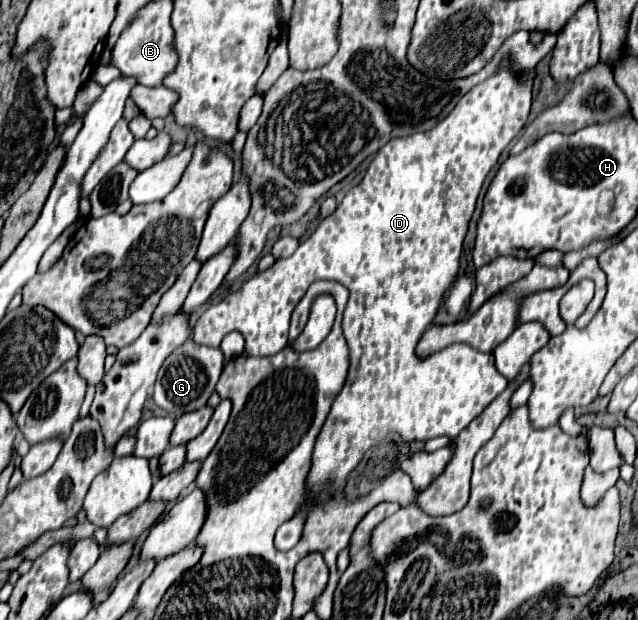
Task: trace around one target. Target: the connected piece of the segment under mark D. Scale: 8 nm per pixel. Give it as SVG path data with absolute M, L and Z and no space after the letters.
M502 60L502 64L498 66L498 70L494 72L492 78L486 78L484 82L480 82L478 86L474 86L468 94L464 94L460 98L460 102L456 104L456 108L430 132L420 132L420 134L412 134L412 136L406 136L406 138L394 138L390 140L388 144L382 146L382 150L376 152L376 156L372 158L362 182L358 186L354 186L346 198L342 200L342 204L334 210L332 216L324 218L324 222L318 226L318 230L298 246L298 250L290 256L290 258L280 258L274 262L272 268L264 270L262 274L250 278L248 282L242 284L240 290L228 294L222 302L210 306L200 318L198 322L194 324L194 342L198 342L200 345L219 347L219 341L225 336L225 330L227 328L236 328L238 332L242 332L242 336L246 338L246 356L274 356L278 354L280 350L284 350L288 346L288 322L290 322L290 314L294 310L294 306L300 302L300 298L304 296L306 288L314 282L314 280L336 280L340 284L344 284L348 290L350 290L350 300L348 300L348 306L344 310L344 322L342 322L342 330L344 330L344 336L346 336L346 342L348 342L348 348L350 348L350 372L348 372L348 378L346 378L346 384L342 388L342 392L338 394L338 398L334 400L332 404L332 410L326 418L326 424L322 426L320 434L318 434L318 440L316 440L316 446L314 446L314 458L312 458L312 470L308 474L308 484L312 486L312 490L318 494L320 500L326 500L330 498L330 494L338 488L342 488L348 480L348 474L358 466L358 462L362 460L364 452L376 444L378 440L382 440L388 432L398 432L406 442L410 440L428 440L428 438L436 438L436 436L450 436L450 438L456 438L476 416L482 414L482 410L504 390L504 386L508 384L508 380L496 370L494 366L494 356L492 354L484 354L484 352L478 352L474 348L470 348L468 344L452 344L424 360L420 360L416 356L416 344L424 332L424 328L428 328L428 324L432 322L436 310L438 310L438 304L442 302L442 296L444 292L450 288L450 284L454 282L456 278L456 272L458 272L458 262L460 262L460 252L462 252L462 242L464 242L464 234L468 230L468 222L472 218L472 212L476 208L476 200L478 200L478 194L480 194L480 188L484 184L484 178L486 174L490 172L490 168L498 162L498 156L500 152L506 148L506 144L510 144L512 138L518 136L518 132L522 130L522 126L526 124L526 118L528 118L528 112L530 112L530 100L532 100L532 80L534 80L534 72L526 72L526 74L518 74L510 68L510 62L508 60Z

